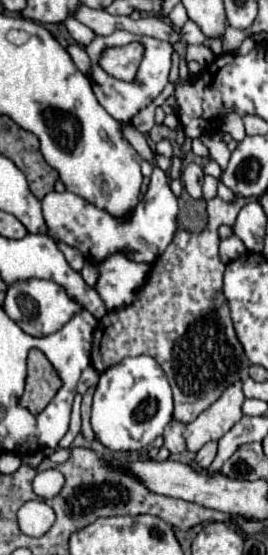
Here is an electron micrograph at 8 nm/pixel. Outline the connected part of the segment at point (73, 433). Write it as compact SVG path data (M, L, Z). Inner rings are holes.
M80 394L74 400L74 408L72 408L72 420L70 420L70 430L66 432L66 436L62 438L62 448L70 448L70 444L74 442L74 438L80 434Z

